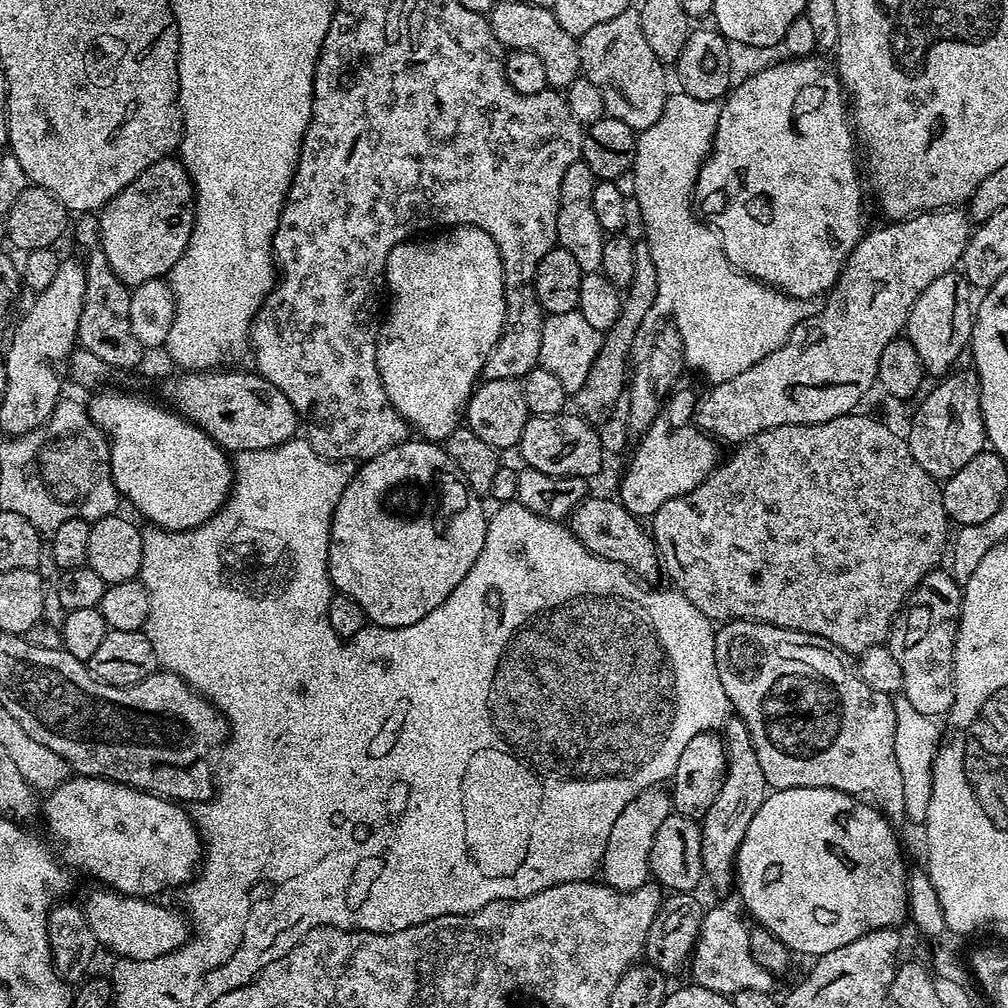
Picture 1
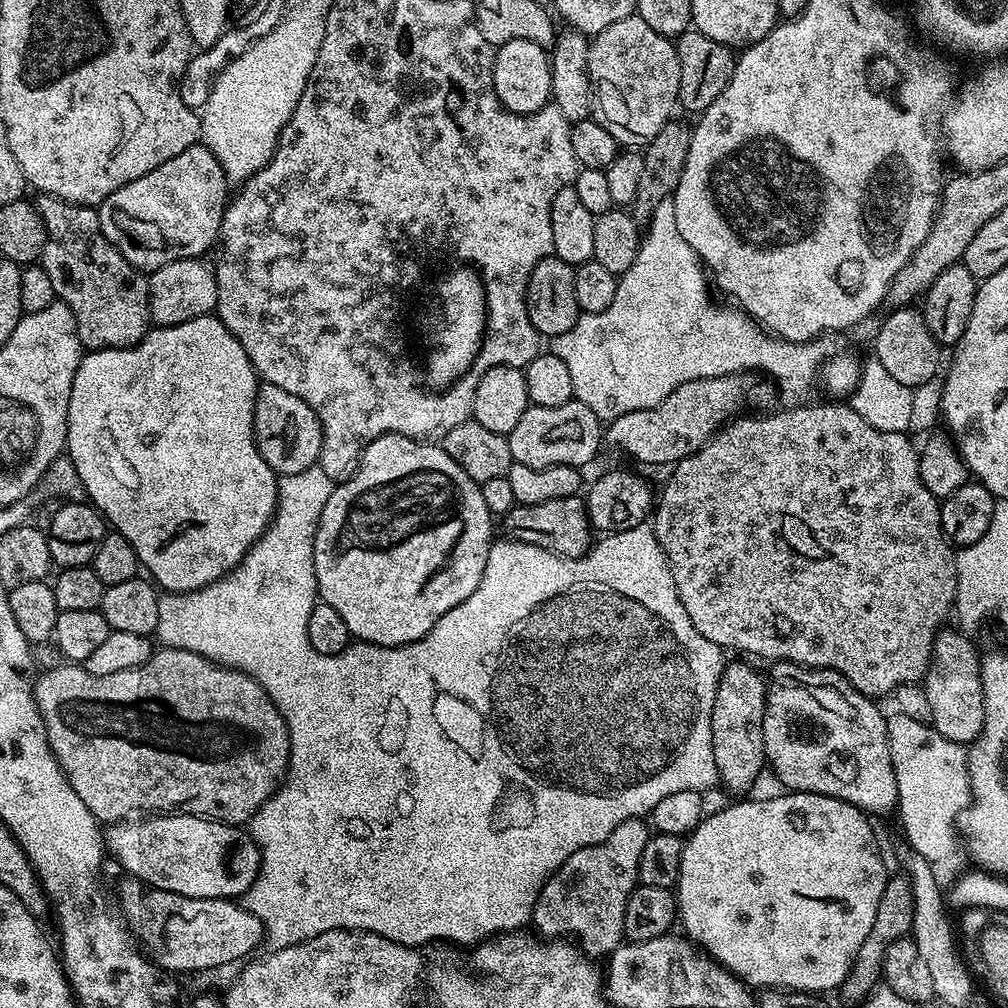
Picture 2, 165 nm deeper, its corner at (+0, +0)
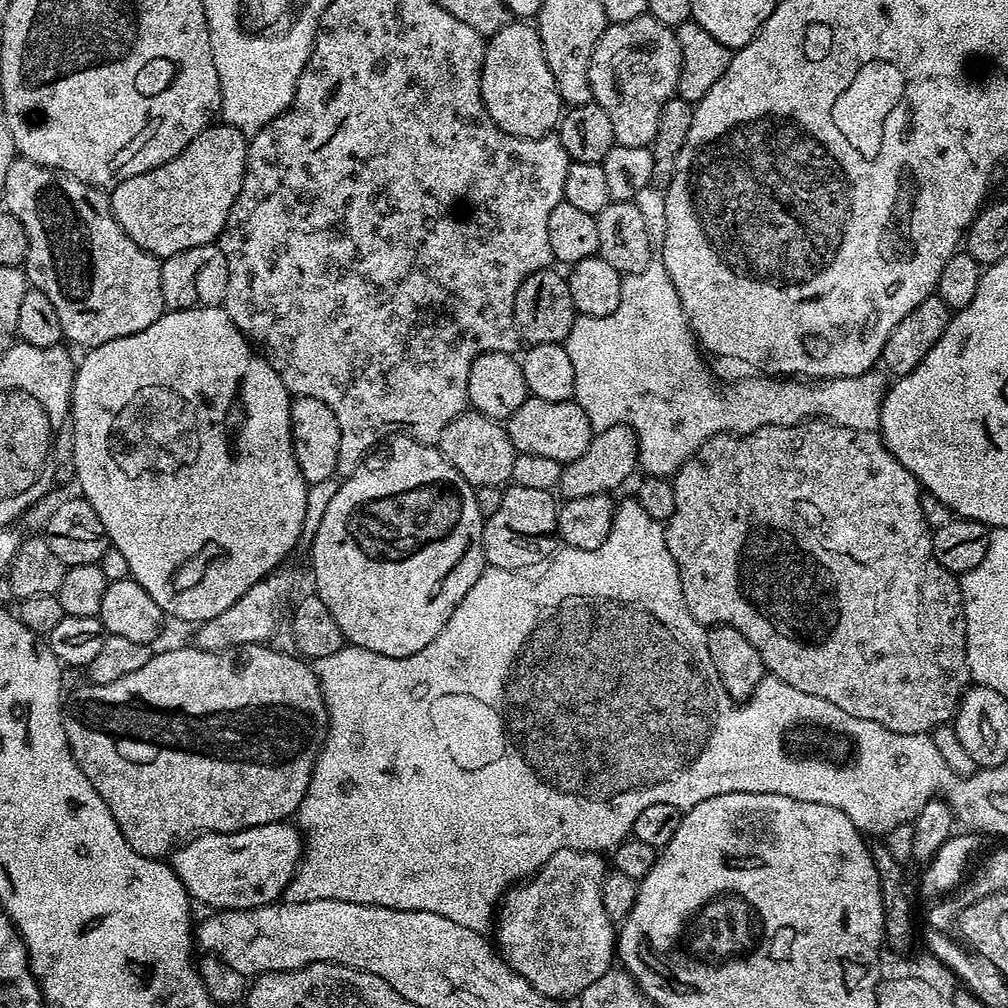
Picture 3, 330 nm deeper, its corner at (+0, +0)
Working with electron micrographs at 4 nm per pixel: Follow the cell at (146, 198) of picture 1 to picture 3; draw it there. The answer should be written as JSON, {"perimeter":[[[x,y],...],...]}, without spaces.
{"perimeter":[[[213,122],[182,154],[162,166],[111,189],[114,218],[151,256],[173,256],[194,246],[219,241],[230,210],[242,190],[249,137],[233,124]]]}

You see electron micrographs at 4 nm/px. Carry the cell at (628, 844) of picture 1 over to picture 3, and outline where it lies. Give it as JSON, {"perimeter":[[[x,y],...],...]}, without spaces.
{"perimeter":[[[572,848],[566,850],[558,850],[558,854],[550,857],[542,867],[536,871],[536,875],[531,877],[527,882],[521,883],[519,887],[513,886],[508,889],[502,900],[502,907],[498,912],[498,923],[495,925],[494,944],[505,962],[522,978],[526,978],[526,982],[530,982],[530,986],[534,986],[534,990],[538,990],[542,994],[546,994],[551,1000],[561,1002],[567,1001],[567,996],[572,998],[579,997],[581,992],[586,990],[586,986],[590,986],[590,982],[598,982],[598,978],[602,978],[602,974],[606,974],[613,967],[614,949],[616,946],[617,929],[614,922],[606,914],[606,906],[602,904],[602,882],[606,875],[606,860],[599,852],[576,852]]]}

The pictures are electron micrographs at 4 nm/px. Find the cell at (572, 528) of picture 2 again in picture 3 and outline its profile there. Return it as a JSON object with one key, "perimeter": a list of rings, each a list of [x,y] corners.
{"perimeter":[[[517,484],[505,487],[498,510],[487,516],[484,522],[482,546],[485,561],[493,568],[506,570],[542,563],[553,555],[552,540],[554,544],[559,513],[558,500],[552,492],[530,490]]]}

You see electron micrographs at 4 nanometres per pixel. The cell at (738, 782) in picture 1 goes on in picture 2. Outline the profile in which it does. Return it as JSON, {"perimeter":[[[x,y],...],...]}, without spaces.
{"perimeter":[[[732,658],[720,672],[714,694],[714,710],[710,714],[710,734],[714,746],[714,766],[720,771],[720,784],[736,794],[748,794],[752,783],[766,768],[762,722],[768,701],[768,680],[744,658]]]}

